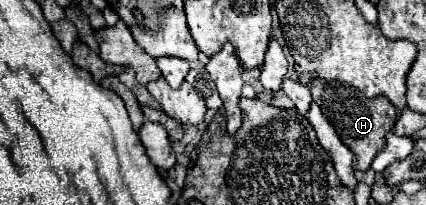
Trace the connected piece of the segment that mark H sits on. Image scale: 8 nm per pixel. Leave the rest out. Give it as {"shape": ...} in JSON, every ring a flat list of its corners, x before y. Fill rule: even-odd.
{"shape":[[315,79,311,95,313,101,321,107,327,121,335,127,341,141,355,153,355,167,361,171,369,169,375,155,385,147,385,133,391,131,397,119,395,105,385,95,369,99,359,89,353,89,353,85,345,85,343,81]]}

